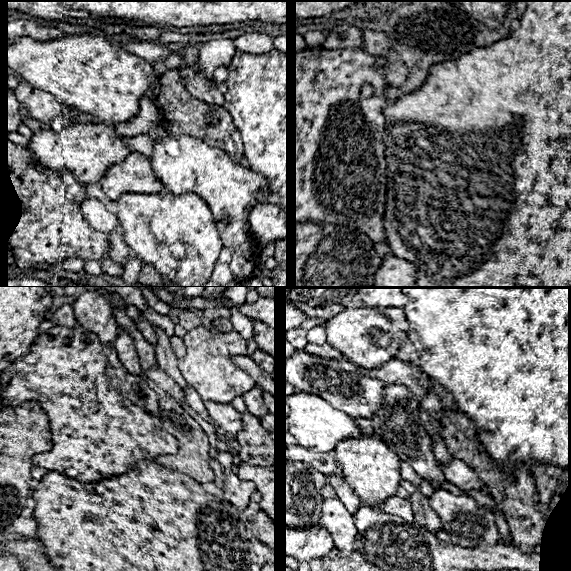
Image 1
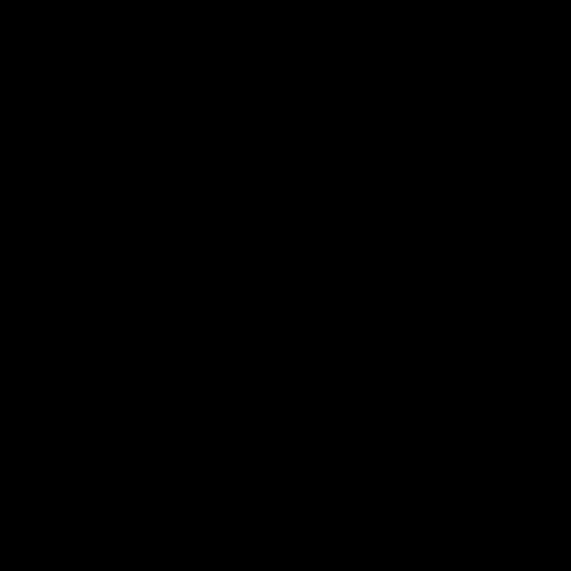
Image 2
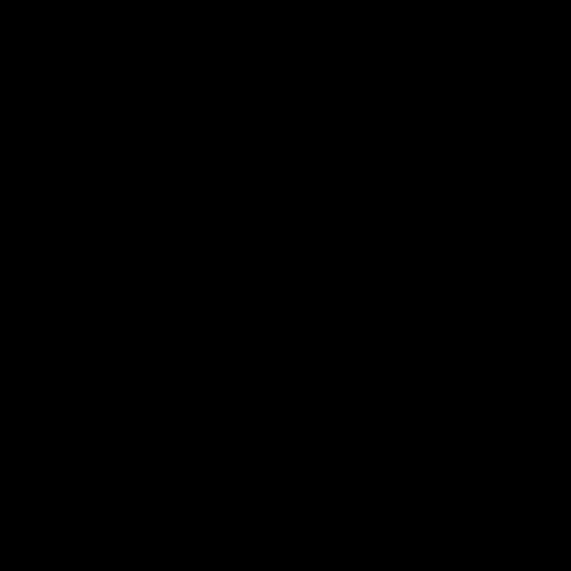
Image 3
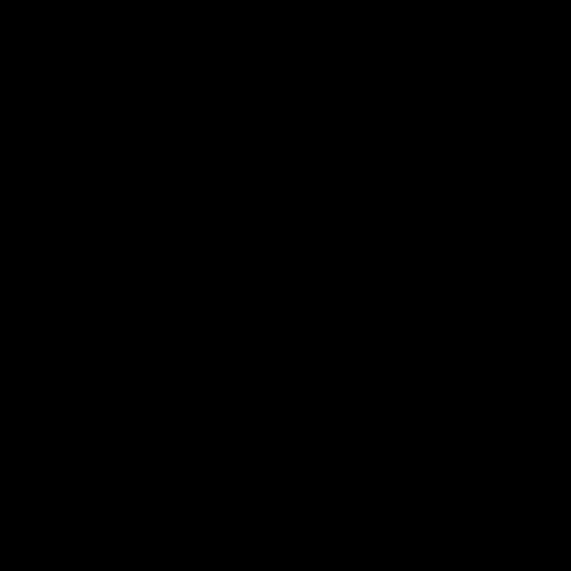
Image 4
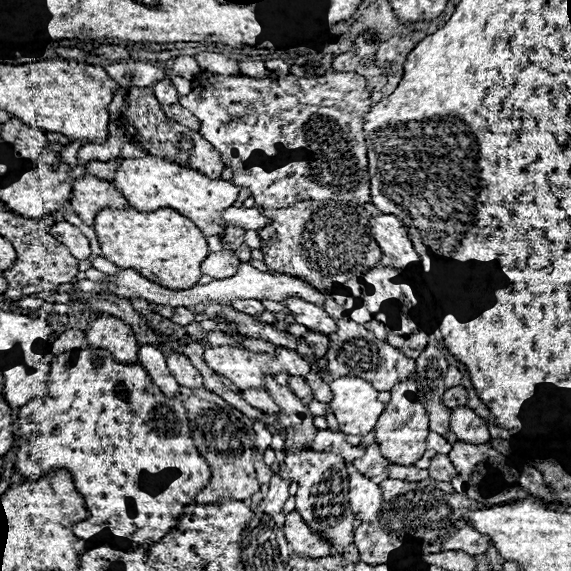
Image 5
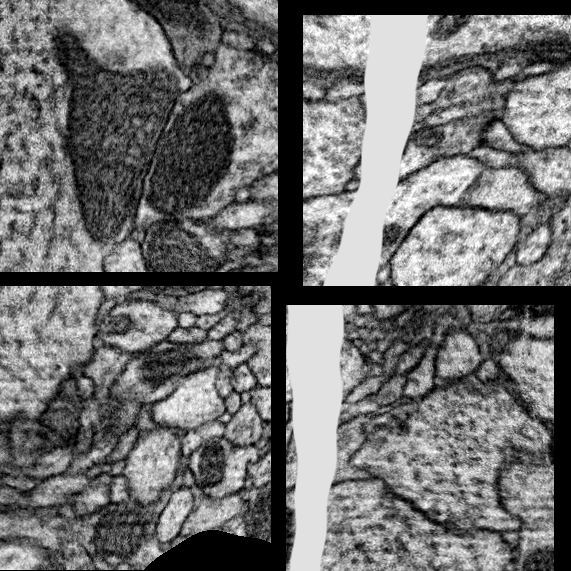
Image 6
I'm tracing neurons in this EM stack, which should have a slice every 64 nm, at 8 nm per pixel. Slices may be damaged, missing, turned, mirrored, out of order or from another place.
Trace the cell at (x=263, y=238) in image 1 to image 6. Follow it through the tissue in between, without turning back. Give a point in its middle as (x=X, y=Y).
(x=234, y=217)

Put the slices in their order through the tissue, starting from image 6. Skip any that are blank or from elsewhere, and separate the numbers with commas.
6, 1, 5

